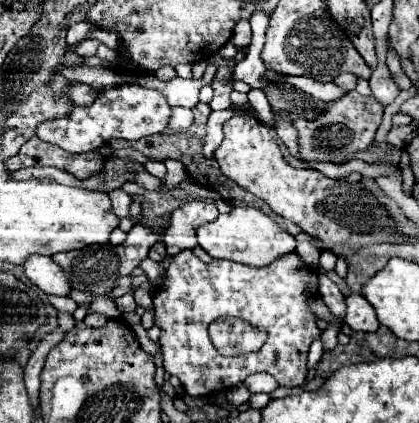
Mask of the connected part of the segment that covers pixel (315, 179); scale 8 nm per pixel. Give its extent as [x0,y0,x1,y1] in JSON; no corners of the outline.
[215,111,401,247]

